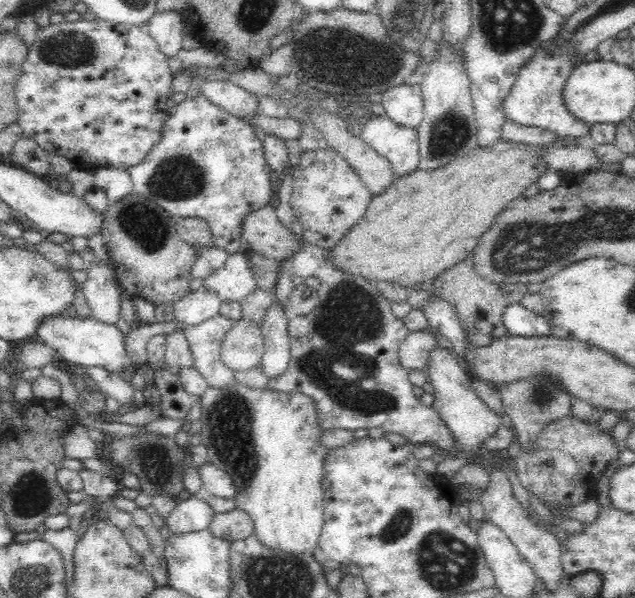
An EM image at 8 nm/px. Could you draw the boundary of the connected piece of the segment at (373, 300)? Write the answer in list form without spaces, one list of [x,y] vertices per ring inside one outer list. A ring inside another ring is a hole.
[[[291,173],[285,176],[283,182],[281,182],[281,187],[278,192],[277,205],[275,206],[276,214],[278,215],[278,219],[283,223],[285,228],[289,229],[299,241],[301,241],[301,248],[297,250],[297,252],[292,256],[292,272],[295,276],[302,278],[302,280],[306,279],[308,276],[314,276],[320,280],[319,287],[317,288],[317,296],[318,302],[315,305],[315,308],[308,312],[307,314],[303,314],[301,316],[294,315],[289,318],[289,322],[287,324],[287,330],[290,340],[290,360],[289,367],[287,368],[285,374],[283,376],[279,376],[279,378],[275,378],[275,380],[270,380],[269,389],[275,392],[283,392],[285,394],[291,394],[291,392],[299,392],[303,396],[307,396],[310,400],[313,400],[314,410],[316,411],[316,417],[318,421],[318,426],[322,429],[322,432],[333,430],[333,429],[343,429],[347,431],[356,431],[359,429],[371,429],[377,428],[380,430],[380,433],[396,433],[401,435],[401,437],[405,437],[408,439],[408,443],[411,443],[413,446],[423,445],[424,443],[431,442],[433,445],[437,445],[442,448],[442,452],[445,455],[454,456],[462,456],[461,454],[456,454],[457,449],[453,449],[454,441],[450,436],[450,431],[446,429],[445,424],[441,421],[441,418],[437,416],[437,412],[429,406],[423,405],[417,396],[413,393],[413,384],[409,381],[408,378],[408,370],[403,369],[400,361],[400,346],[403,344],[405,337],[409,334],[409,331],[403,325],[402,319],[397,319],[391,313],[391,304],[392,302],[385,299],[379,289],[376,287],[376,281],[370,281],[367,279],[363,279],[363,277],[359,275],[349,275],[349,273],[343,273],[341,269],[337,269],[337,267],[333,267],[333,263],[329,263],[329,259],[325,257],[325,249],[315,246],[313,244],[309,244],[306,240],[303,239],[303,231],[302,224],[299,222],[299,219],[293,214],[292,206],[290,205],[290,198],[292,195],[291,188]]]

